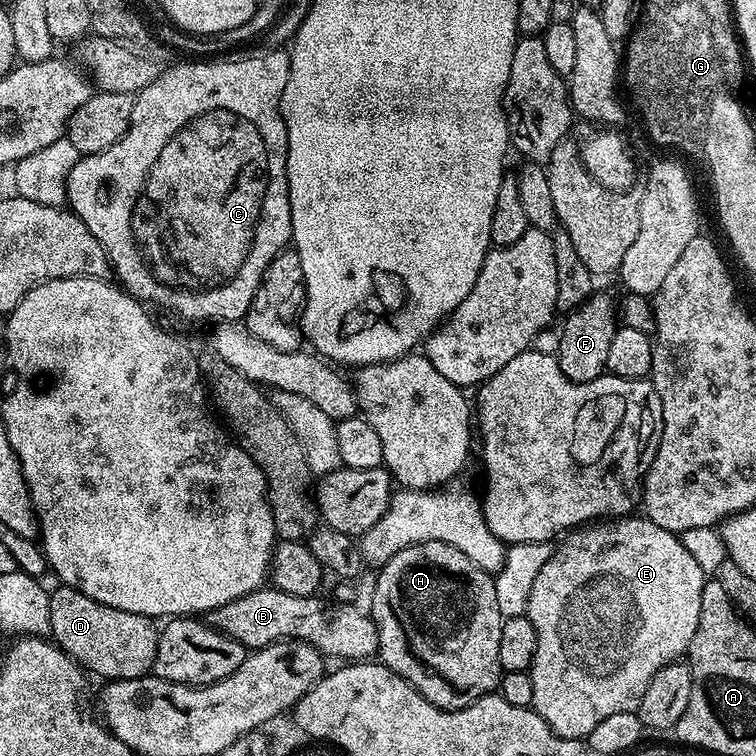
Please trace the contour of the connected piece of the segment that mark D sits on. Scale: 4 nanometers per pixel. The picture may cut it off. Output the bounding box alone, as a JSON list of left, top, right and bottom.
[48,584,158,681]

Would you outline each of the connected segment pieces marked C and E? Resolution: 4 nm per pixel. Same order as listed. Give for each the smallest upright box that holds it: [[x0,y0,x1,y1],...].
[[65,52,292,322],[526,514,706,740]]

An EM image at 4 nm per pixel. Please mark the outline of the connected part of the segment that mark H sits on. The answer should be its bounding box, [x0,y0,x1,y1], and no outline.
[370,540,506,708]

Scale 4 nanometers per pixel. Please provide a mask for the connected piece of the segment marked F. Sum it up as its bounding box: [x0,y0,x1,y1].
[558,290,618,384]

